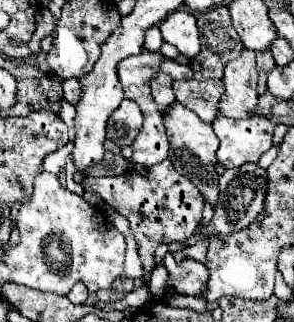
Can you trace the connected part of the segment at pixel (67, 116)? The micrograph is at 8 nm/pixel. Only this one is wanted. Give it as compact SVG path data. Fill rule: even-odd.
M62 98L62 108L60 108L60 112L58 112L58 116L66 122L66 126L69 128L69 138L71 142L75 139L75 130L74 130L74 116L75 116L75 107L72 104L68 104L64 98Z

